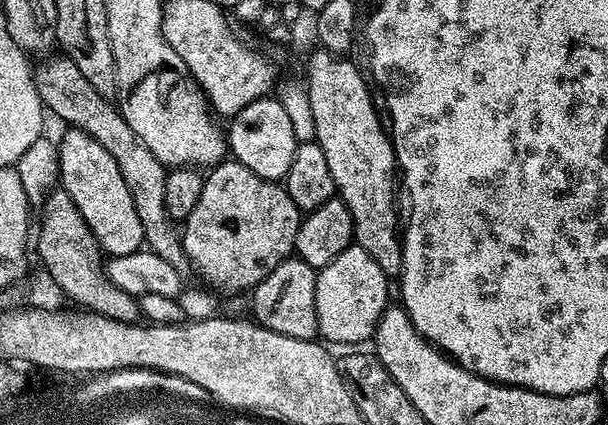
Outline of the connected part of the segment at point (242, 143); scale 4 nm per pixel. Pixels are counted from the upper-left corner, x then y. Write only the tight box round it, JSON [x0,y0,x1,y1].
[227,95,299,183]

